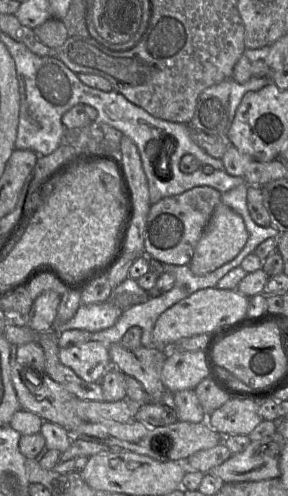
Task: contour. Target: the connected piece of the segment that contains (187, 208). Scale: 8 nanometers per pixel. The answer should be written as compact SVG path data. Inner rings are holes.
M199 186L165 197L150 206L144 232L145 255L162 263L189 265L196 244L203 234L222 194L209 186Z

